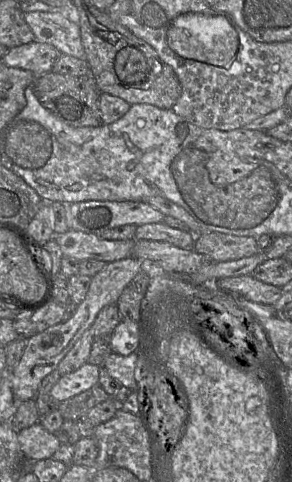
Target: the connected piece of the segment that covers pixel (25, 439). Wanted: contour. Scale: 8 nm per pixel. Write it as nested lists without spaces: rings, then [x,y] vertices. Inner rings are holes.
[[[40,422],[17,433],[20,448],[27,460],[49,459],[61,446],[56,434],[48,432]]]

